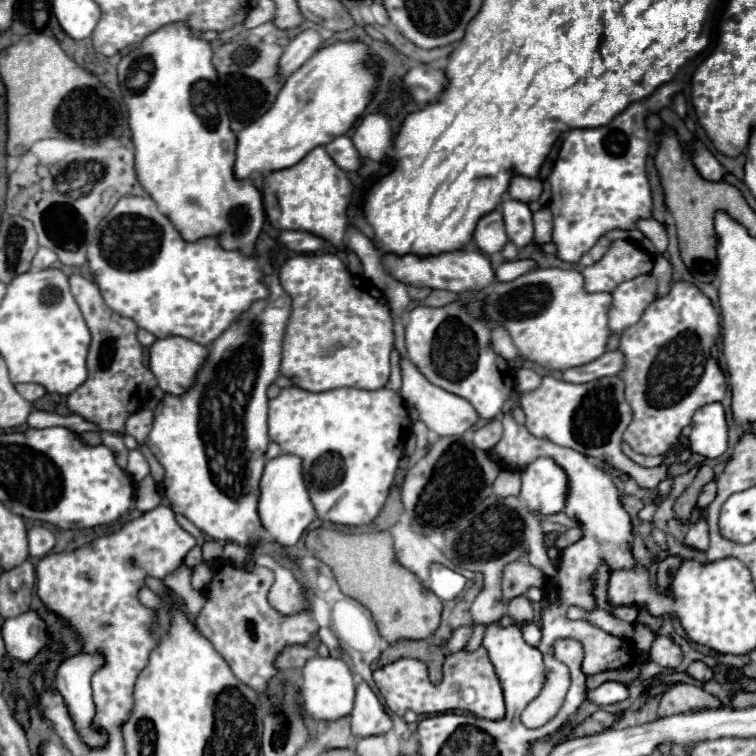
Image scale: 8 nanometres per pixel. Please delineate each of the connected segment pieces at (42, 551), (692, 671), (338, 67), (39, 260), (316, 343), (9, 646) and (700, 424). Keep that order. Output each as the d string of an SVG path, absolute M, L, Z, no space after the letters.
M34 526L28 532L28 544L30 544L30 556L42 558L52 552L52 548L56 544L56 536L44 526Z
M692 662L686 672L688 672L690 676L694 676L696 680L700 680L700 682L708 682L708 680L712 680L712 676L714 676L714 672L712 672L704 662Z
M338 42L332 46L320 48L300 70L296 70L280 90L272 110L260 116L256 122L246 126L242 132L236 134L236 162L234 162L234 176L238 180L248 180L254 172L268 174L276 170L290 168L298 164L310 150L316 146L328 144L340 134L346 134L352 124L362 116L372 90L378 84L376 68L372 68L374 58L368 54L368 48L360 42Z
M38 248L34 260L32 260L32 268L50 268L56 262L56 254L52 254L52 250L48 248Z
M296 254L280 266L280 284L292 298L290 324L282 344L280 372L298 388L308 392L326 392L340 386L360 390L378 390L390 376L390 350L394 344L390 304L382 290L368 278L354 276L336 254Z
M32 610L16 618L6 618L2 626L2 638L6 642L6 652L22 662L32 660L40 648L50 644L42 626L38 626L36 612Z
M722 404L702 406L692 418L690 450L704 458L718 458L728 448L728 426Z

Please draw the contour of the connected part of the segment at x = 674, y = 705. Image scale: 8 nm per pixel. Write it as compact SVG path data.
M678 682L662 694L658 716L664 718L664 716L694 710L694 708L700 710L700 708L716 708L716 706L718 706L718 700L708 692L704 692L700 686Z

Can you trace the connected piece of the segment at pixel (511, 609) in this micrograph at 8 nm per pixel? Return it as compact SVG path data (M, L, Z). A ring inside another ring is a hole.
M516 596L508 602L508 616L514 620L514 622L526 622L526 620L532 620L534 618L534 612L532 612L532 602L528 600L528 596Z

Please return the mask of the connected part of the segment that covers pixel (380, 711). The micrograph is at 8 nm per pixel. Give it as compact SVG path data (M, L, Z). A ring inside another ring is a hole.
M358 680L356 684L356 704L350 714L350 724L356 738L384 734L392 728L392 718L364 680Z

